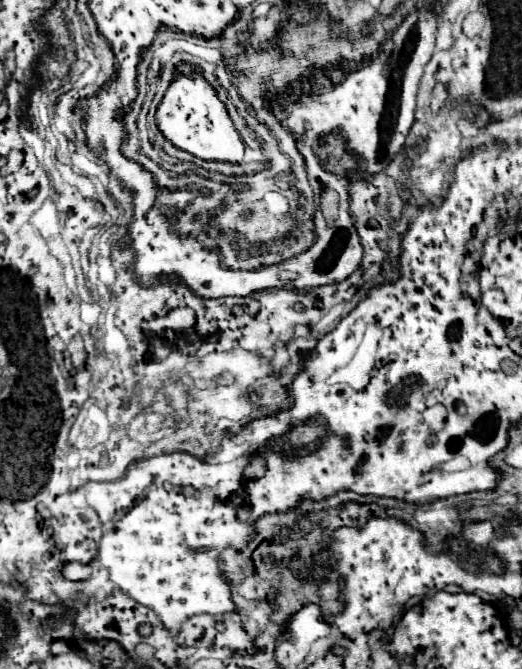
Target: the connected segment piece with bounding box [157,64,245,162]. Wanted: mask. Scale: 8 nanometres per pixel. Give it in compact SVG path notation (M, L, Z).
M187 64L175 70L177 78L171 82L163 102L157 108L157 126L175 146L203 158L203 160L223 160L241 162L243 142L239 140L225 106L217 100L211 86L197 74L191 72Z

